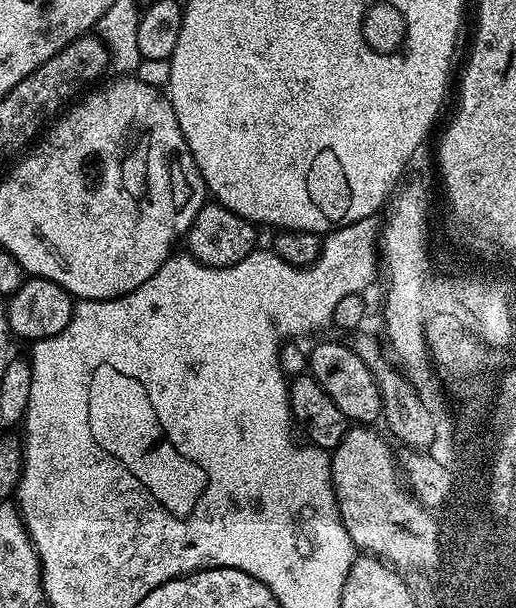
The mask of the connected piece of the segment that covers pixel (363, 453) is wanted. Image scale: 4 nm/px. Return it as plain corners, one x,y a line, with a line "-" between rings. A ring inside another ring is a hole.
364,423
353,424
342,443
330,453
332,486
342,523
357,550
379,557
393,567
435,566
442,557
436,520
413,497
402,476
398,453
388,446
389,438
372,429
375,428

